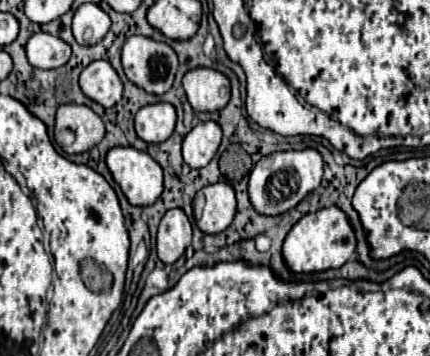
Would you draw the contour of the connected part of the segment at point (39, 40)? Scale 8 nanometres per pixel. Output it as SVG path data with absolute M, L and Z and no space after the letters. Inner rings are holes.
M34 33L26 43L28 61L40 69L56 69L68 63L72 55L72 47L56 35L50 33Z

